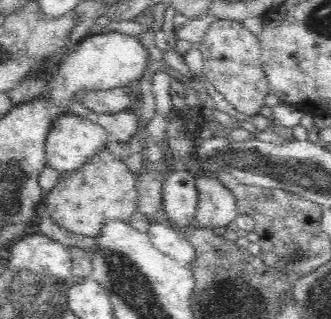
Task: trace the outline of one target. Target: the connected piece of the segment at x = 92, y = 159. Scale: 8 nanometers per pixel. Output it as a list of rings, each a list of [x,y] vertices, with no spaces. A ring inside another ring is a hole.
[[[105,145],[95,149],[75,171],[60,172],[57,185],[43,196],[43,204],[51,218],[63,228],[95,237],[109,218],[122,218],[130,222],[138,209],[136,173],[125,164],[125,158],[117,158]]]

